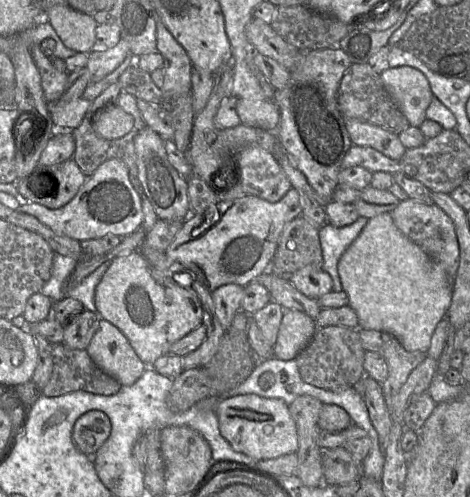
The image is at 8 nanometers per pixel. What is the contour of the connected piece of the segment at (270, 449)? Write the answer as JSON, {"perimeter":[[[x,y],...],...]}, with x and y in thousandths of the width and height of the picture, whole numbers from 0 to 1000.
{"perimeter":[[[543,793],[468,801],[460,833],[472,879],[491,899],[545,928],[591,922],[630,911],[636,889],[632,861],[615,817],[598,803],[562,801]]]}

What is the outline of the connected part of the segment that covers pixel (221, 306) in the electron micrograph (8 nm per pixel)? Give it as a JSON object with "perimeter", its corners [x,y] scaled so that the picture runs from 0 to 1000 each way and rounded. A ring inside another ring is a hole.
{"perimeter":[[[479,571],[449,588],[457,628],[477,666],[485,664],[500,632],[513,624],[519,577],[504,571]]]}

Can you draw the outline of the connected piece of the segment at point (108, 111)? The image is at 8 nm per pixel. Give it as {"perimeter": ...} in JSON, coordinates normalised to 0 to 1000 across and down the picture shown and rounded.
{"perimeter":[[[230,211],[213,229],[200,235],[198,256],[217,278],[240,282],[266,274],[281,260],[281,231],[245,211]]]}

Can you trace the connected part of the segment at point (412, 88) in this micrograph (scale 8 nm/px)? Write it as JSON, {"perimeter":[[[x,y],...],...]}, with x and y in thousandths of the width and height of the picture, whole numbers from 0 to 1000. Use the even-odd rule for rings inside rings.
{"perimeter":[[[872,133],[828,137],[811,147],[813,165],[849,221],[879,256],[906,241],[906,221],[923,189],[913,163],[891,141]]]}

